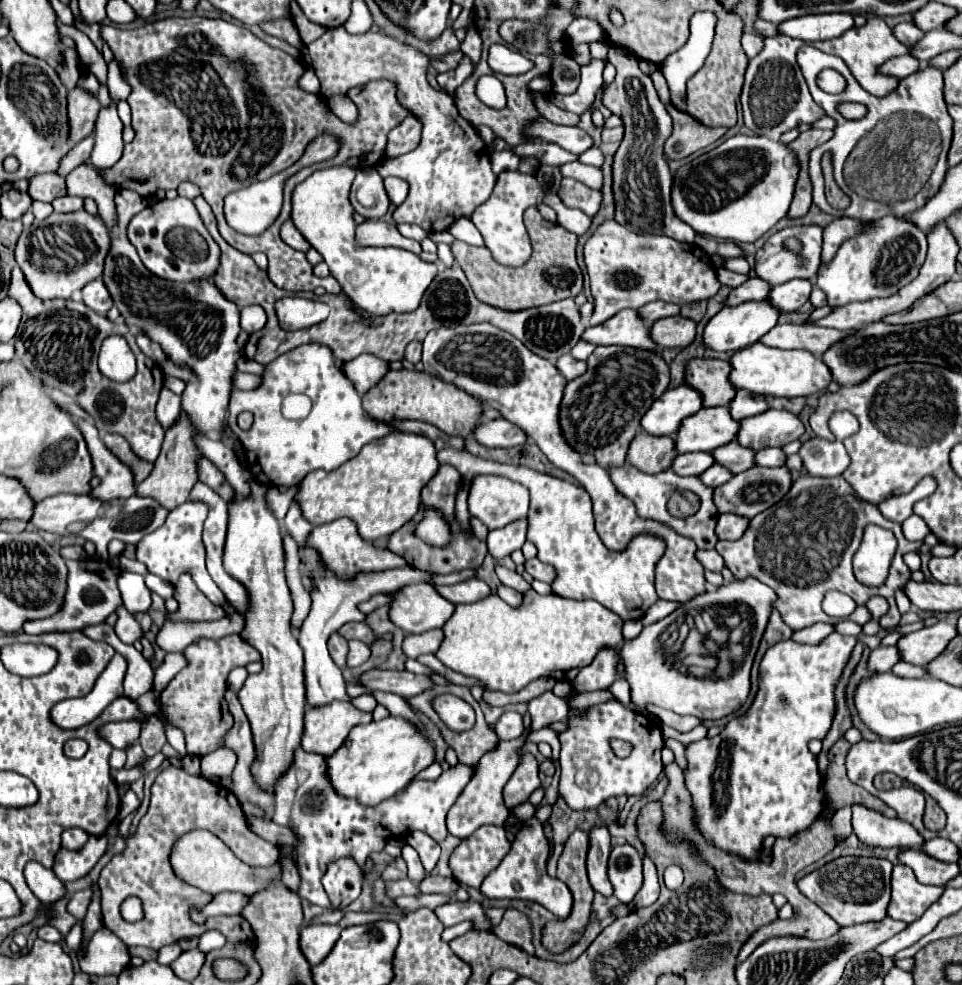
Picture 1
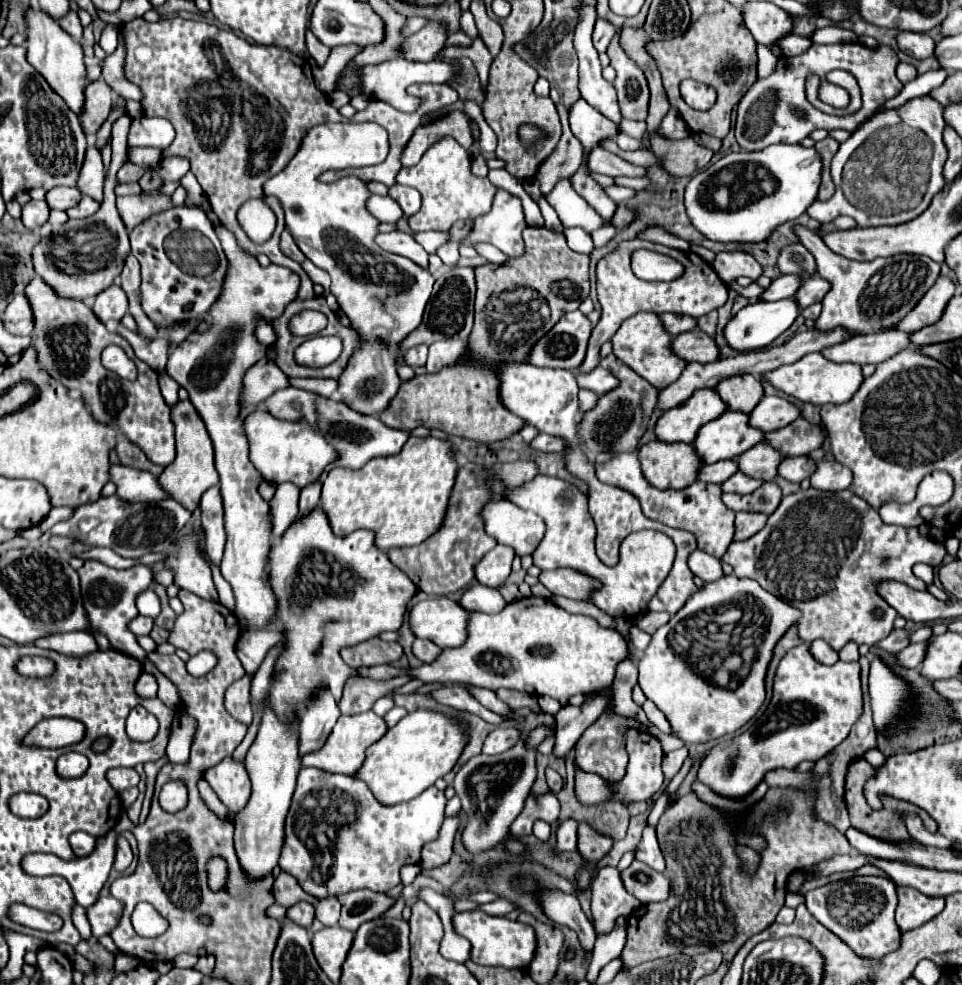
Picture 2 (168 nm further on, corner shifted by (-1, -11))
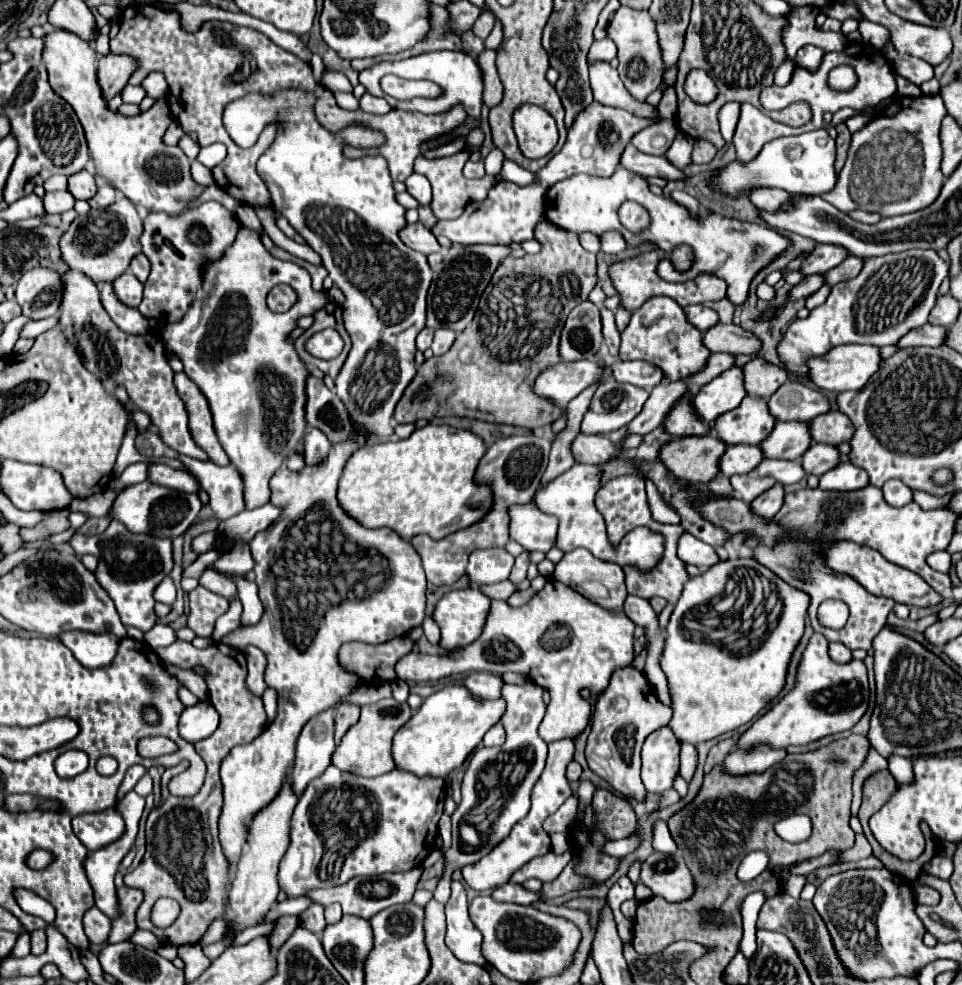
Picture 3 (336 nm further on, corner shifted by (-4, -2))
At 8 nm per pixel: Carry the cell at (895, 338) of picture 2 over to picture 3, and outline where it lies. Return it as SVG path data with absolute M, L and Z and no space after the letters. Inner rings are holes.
M926 324L926 326L920 326L920 328L914 328L910 330L908 334L904 334L896 346L898 348L910 348L910 346L940 346L944 342L944 336L946 336L946 328L942 326L932 326L932 324Z

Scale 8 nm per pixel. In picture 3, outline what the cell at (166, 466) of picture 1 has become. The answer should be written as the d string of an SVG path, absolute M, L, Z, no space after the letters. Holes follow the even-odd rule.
M184 372L174 374L174 386L186 406L188 428L190 428L190 434L192 434L196 446L200 446L208 454L208 460L214 462L216 466L228 466L230 462L228 462L228 456L224 454L224 450L220 450L220 442L214 434L212 414L210 414L204 394L200 394L198 386Z

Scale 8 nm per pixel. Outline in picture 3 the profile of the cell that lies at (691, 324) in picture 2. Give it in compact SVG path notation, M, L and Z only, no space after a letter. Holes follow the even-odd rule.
M686 306L684 312L686 312L686 320L692 326L696 326L700 332L708 330L710 326L714 326L718 322L718 314L706 306Z

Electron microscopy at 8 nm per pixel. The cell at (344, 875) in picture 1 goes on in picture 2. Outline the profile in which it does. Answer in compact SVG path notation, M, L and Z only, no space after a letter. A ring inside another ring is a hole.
M323 899L317 907L315 907L315 917L325 925L325 927L333 927L339 921L339 911L341 905L337 899Z

